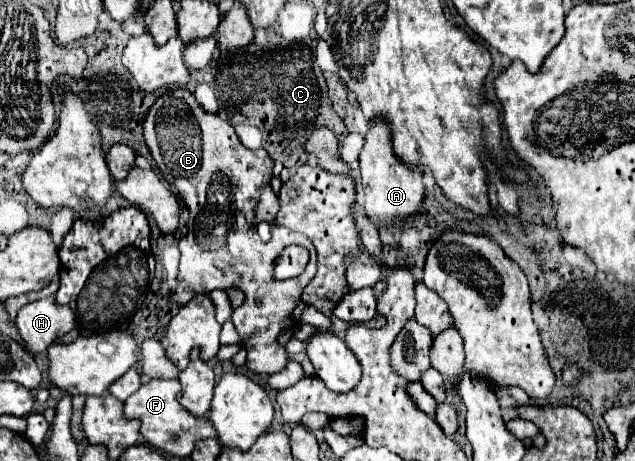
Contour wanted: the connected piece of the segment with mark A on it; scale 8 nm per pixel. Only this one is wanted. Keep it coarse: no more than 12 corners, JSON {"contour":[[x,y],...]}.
{"contour":[[384,118],[360,152],[364,210],[374,226],[416,214],[418,168],[396,160]]}

